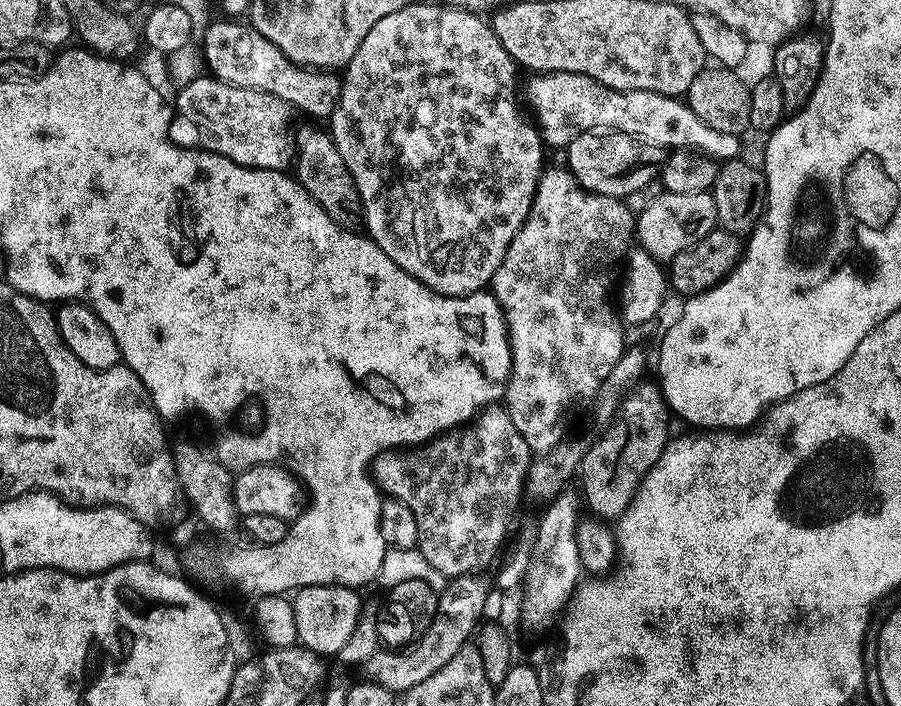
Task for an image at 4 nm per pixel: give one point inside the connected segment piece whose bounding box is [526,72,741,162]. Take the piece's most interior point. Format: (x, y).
(565, 103)

